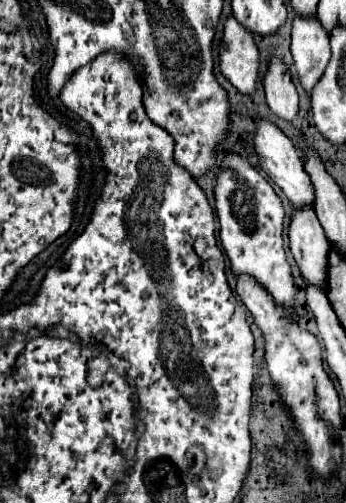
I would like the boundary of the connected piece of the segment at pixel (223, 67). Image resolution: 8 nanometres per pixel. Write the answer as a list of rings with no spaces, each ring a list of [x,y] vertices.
[[[229,16],[223,24],[219,70],[239,92],[251,94],[255,90],[259,52],[251,32],[247,32],[233,16]]]

